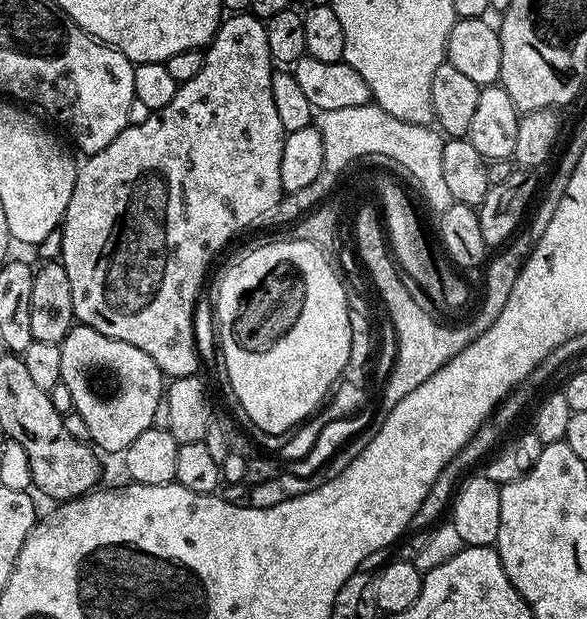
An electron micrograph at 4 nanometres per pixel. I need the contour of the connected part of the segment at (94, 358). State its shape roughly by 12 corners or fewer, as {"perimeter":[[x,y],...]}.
{"perimeter":[[80,323],[61,384],[98,450],[153,428],[163,374],[139,347]]}

